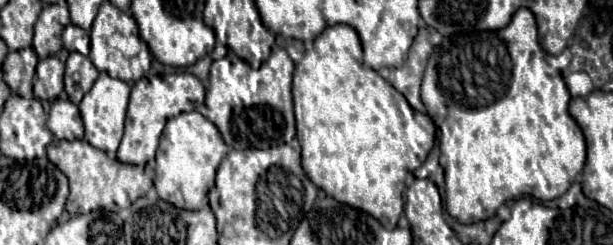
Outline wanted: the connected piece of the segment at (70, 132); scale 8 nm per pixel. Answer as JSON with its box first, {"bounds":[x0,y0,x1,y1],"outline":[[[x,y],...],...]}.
{"bounds":[47,99,83,139],"outline":[[[57,99],[51,103],[47,129],[57,139],[83,139],[83,121],[79,115],[79,109],[69,99]]]}

